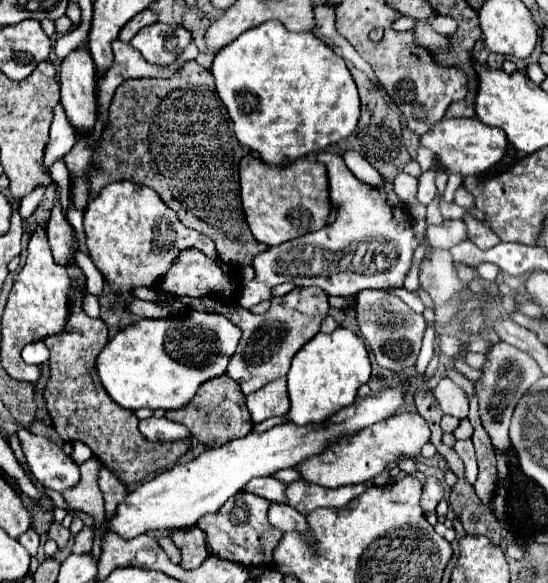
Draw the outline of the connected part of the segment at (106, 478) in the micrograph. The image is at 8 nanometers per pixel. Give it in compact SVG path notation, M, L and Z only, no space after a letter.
M101 468L99 472L99 488L105 496L105 516L113 516L117 504L127 496L127 486L109 470L109 468Z

